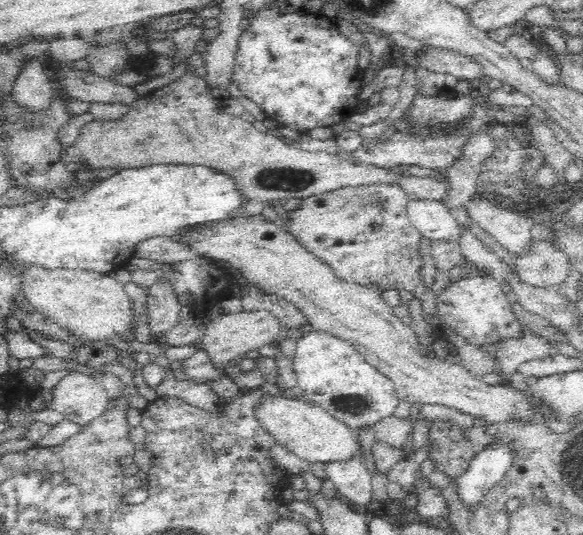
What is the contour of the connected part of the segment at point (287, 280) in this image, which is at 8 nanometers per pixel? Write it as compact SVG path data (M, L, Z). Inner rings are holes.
M257 214L255 216L240 216L235 219L227 219L224 221L213 221L206 223L197 223L195 225L186 226L182 231L179 231L175 236L173 236L180 244L185 245L189 250L196 252L198 256L207 257L215 260L225 260L225 262L229 262L233 269L237 269L239 272L243 272L245 274L245 278L249 278L249 282L255 282L255 284L261 287L261 290L265 294L276 295L281 299L285 299L290 303L293 303L301 312L309 319L309 324L313 326L315 331L323 331L337 338L343 339L345 342L351 343L356 350L366 358L366 362L371 366L374 366L381 374L385 374L387 378L390 378L393 381L394 387L396 388L396 393L401 401L408 401L409 403L421 403L421 404L440 404L441 406L448 406L453 409L461 410L465 414L469 414L469 416L473 416L473 418L481 418L481 420L485 420L487 424L497 424L497 422L501 422L501 424L505 422L511 422L511 420L516 420L517 422L526 422L528 425L532 423L541 422L545 425L555 428L566 427L566 421L562 420L565 415L556 411L551 405L547 405L547 401L543 399L543 397L539 397L539 395L533 395L533 391L528 390L524 392L523 390L517 390L515 386L505 385L503 383L499 383L495 386L493 384L486 384L482 377L478 377L474 375L463 363L457 362L457 360L450 360L449 358L440 358L439 356L433 356L433 354L429 354L429 350L427 347L419 342L419 338L417 338L417 334L411 328L411 325L408 326L406 323L403 323L394 313L393 307L387 305L385 300L383 299L383 289L377 285L362 285L355 283L348 283L342 281L333 268L327 265L321 257L317 256L315 253L309 251L307 247L305 247L305 243L301 242L301 239L297 239L295 235L291 235L291 231L287 231L285 227L279 226L279 224L275 224L275 222L269 222L267 218L261 214Z

